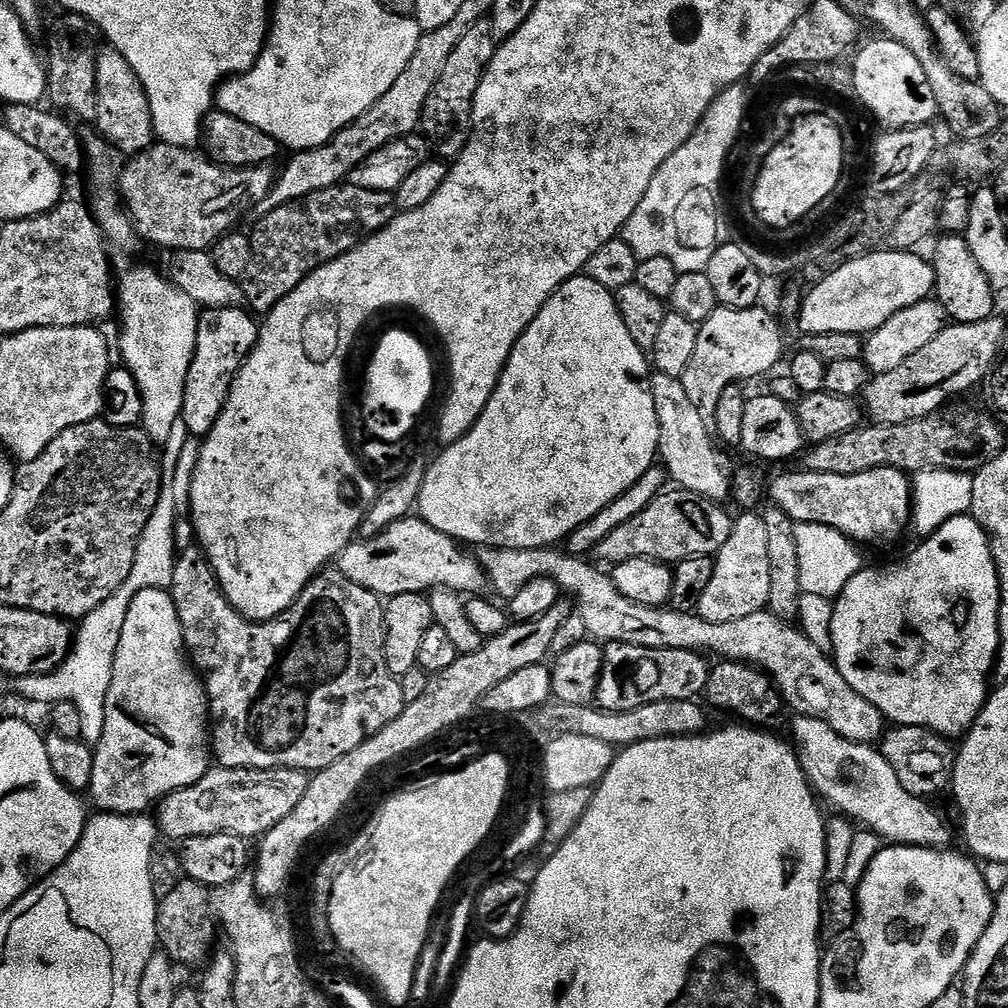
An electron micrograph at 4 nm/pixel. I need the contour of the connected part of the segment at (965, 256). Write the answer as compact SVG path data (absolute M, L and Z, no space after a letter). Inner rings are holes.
M944 234L939 238L940 241L935 241L936 253L930 256L930 263L936 275L934 296L944 307L945 317L958 324L974 324L990 318L997 311L997 297L986 274L982 274L982 266L978 266L974 254L970 254L970 246L964 241L963 235Z

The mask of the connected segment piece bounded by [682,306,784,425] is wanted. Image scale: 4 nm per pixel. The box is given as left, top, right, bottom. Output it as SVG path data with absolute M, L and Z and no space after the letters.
M718 306L706 322L698 325L698 347L682 377L686 398L690 398L702 422L711 425L718 398L722 398L726 389L739 385L739 380L766 375L783 356L784 336L780 333L780 324L764 306L746 310Z

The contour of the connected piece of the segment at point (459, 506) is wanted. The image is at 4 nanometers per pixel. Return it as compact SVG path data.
M581 274L567 280L548 299L546 306L538 310L538 318L534 318L534 322L526 326L522 338L518 338L502 370L498 386L490 402L486 402L486 410L482 410L478 422L474 422L472 429L461 440L445 449L430 465L422 482L418 515L430 522L430 526L442 530L453 540L465 545L480 544L484 548L550 548L567 541L568 535L578 530L578 526L590 522L590 518L610 506L614 498L626 494L626 490L630 490L630 486L634 486L634 482L638 482L642 474L654 467L659 451L660 427L658 414L654 410L649 357L645 349L640 348L638 342L634 342L634 338L630 338L626 331L626 322L622 322L613 289L598 286L598 282Z

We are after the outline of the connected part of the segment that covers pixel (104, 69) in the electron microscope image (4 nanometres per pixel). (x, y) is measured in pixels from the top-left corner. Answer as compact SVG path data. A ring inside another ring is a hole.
M104 46L96 53L96 119L95 131L125 157L139 156L151 148L156 140L154 118L150 114L150 102L146 90L134 74L130 62L111 46Z

